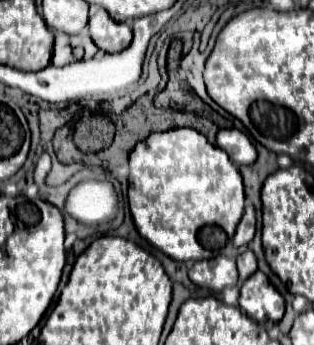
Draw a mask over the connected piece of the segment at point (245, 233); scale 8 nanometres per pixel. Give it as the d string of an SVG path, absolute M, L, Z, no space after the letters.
M247 203L245 213L243 213L243 219L241 219L241 223L237 227L237 233L233 237L235 247L241 247L241 245L251 243L253 235L255 235L255 209L253 209L251 203Z

